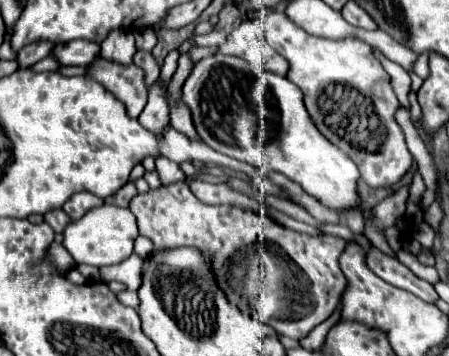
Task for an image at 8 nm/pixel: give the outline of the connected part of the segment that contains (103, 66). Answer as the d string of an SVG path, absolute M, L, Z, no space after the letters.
M96 56L86 68L86 76L112 92L126 106L130 118L138 118L144 110L148 90L144 86L144 72L136 64L118 64L104 56Z

